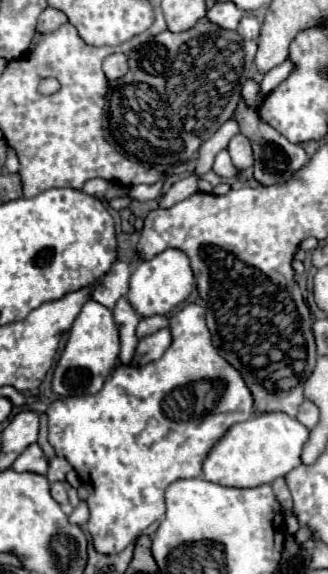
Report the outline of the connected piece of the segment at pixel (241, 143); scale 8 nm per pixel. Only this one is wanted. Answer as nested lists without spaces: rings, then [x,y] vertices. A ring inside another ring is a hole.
[[[238,134],[231,139],[227,147],[233,164],[240,170],[244,170],[253,165],[252,148],[242,134]]]

